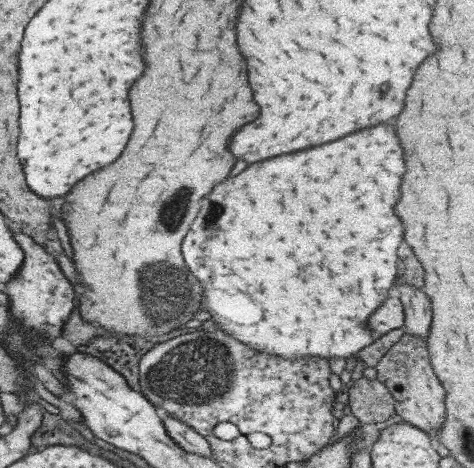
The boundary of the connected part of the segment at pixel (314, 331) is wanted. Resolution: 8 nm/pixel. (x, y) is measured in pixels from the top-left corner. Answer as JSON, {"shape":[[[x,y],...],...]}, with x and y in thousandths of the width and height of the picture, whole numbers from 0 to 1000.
{"shape":[[[797,265],[785,274],[743,282],[738,291],[713,295],[679,312],[646,316],[637,325],[616,325],[603,333],[582,333],[570,342],[553,342],[544,350],[523,350],[506,372],[477,380],[468,393],[451,397],[422,427],[422,449],[380,526],[397,577],[426,603],[426,662],[439,662],[447,671],[447,684],[464,697],[464,705],[477,705],[477,712],[519,739],[557,750],[565,759],[586,759],[589,765],[601,767],[671,763],[688,769],[696,763],[724,765],[751,759],[762,744],[793,724],[783,720],[772,688],[781,671],[793,662],[793,654],[819,637],[819,615],[835,594],[835,556],[840,556],[835,530],[848,517],[848,479],[831,462],[827,440],[840,427],[840,393],[848,385],[848,372],[852,372],[848,316],[840,308],[831,274],[819,265]]]}

